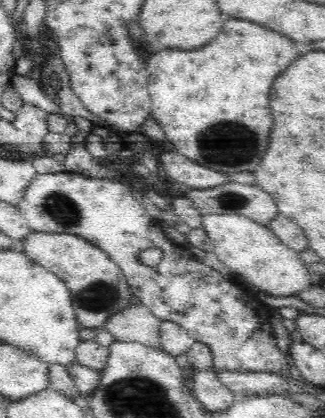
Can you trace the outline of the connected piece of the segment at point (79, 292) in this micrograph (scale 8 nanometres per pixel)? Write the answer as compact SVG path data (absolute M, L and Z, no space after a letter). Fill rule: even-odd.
M32 231L23 239L21 250L66 284L80 327L100 328L110 316L132 305L134 295L118 264L101 248L78 235Z

